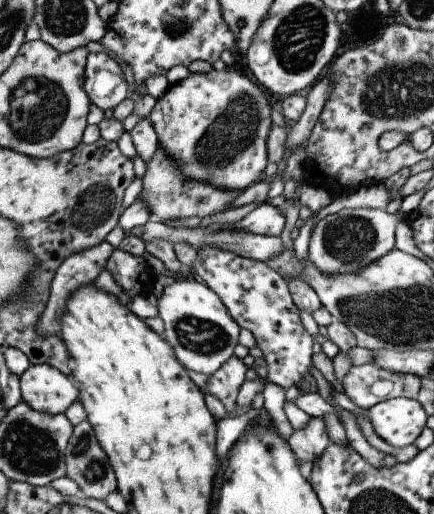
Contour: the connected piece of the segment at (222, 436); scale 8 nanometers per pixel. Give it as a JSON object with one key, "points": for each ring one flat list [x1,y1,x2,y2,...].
{"points":[[250,408,246,415,224,418,217,421,216,452,219,454,221,464,227,460,229,452,231,452,233,445,239,440,239,437,249,428,249,422,257,419,258,416,259,410]]}

